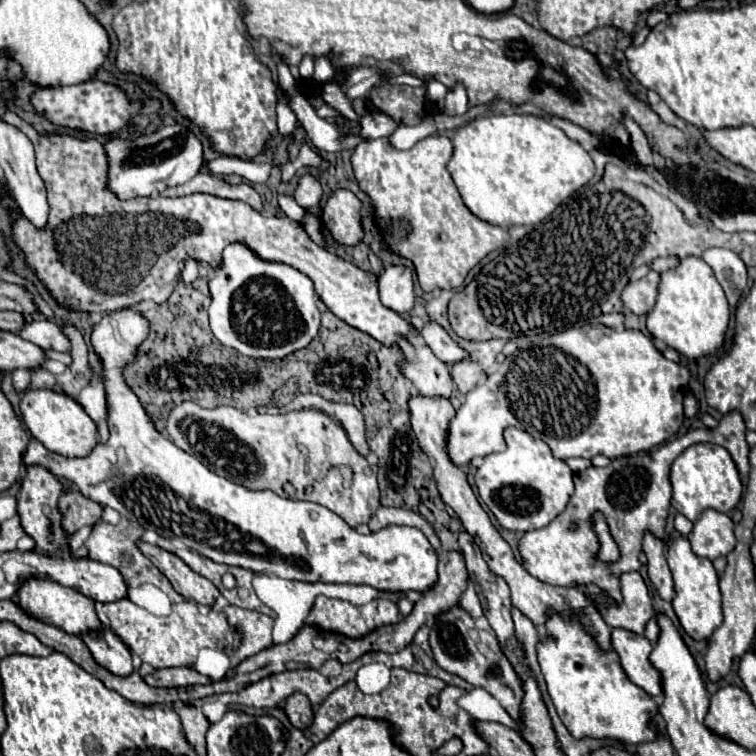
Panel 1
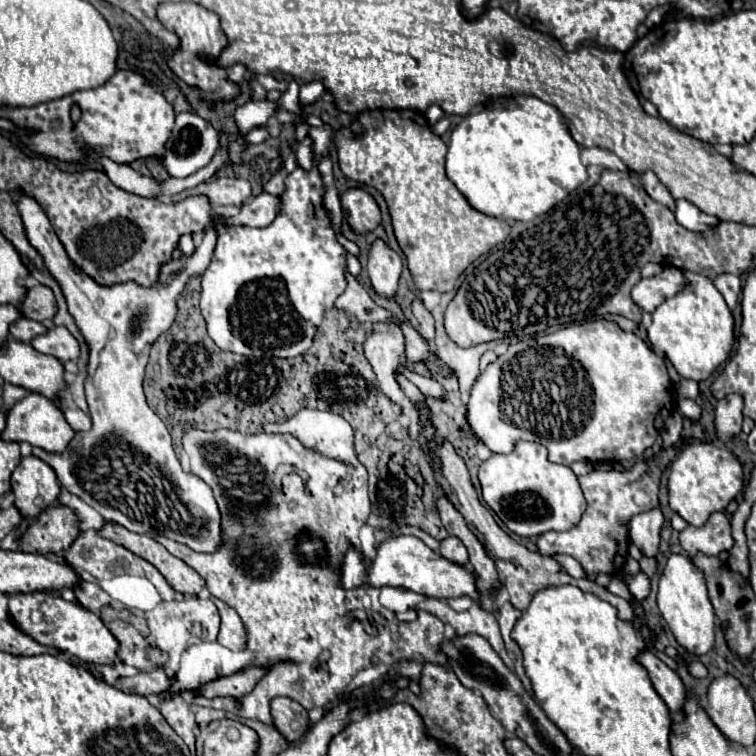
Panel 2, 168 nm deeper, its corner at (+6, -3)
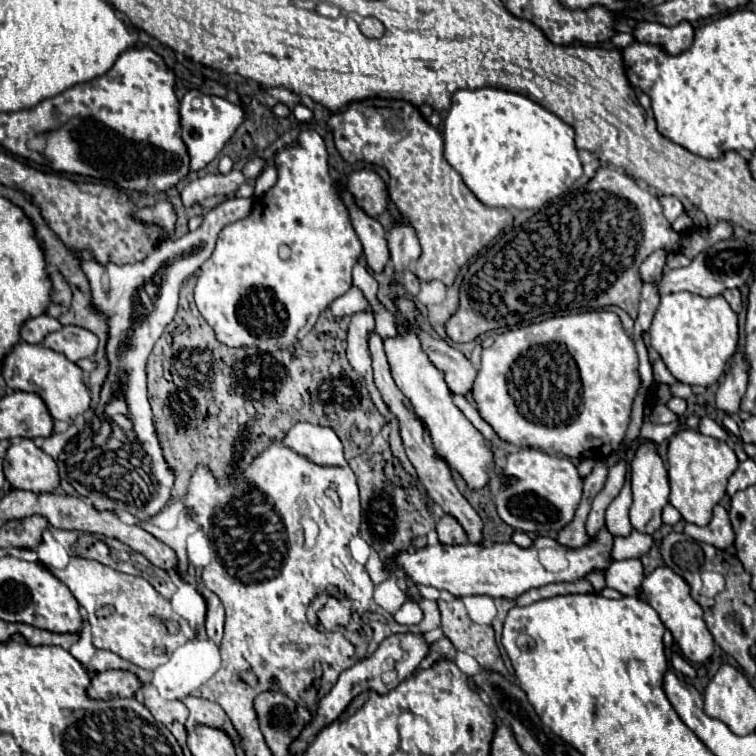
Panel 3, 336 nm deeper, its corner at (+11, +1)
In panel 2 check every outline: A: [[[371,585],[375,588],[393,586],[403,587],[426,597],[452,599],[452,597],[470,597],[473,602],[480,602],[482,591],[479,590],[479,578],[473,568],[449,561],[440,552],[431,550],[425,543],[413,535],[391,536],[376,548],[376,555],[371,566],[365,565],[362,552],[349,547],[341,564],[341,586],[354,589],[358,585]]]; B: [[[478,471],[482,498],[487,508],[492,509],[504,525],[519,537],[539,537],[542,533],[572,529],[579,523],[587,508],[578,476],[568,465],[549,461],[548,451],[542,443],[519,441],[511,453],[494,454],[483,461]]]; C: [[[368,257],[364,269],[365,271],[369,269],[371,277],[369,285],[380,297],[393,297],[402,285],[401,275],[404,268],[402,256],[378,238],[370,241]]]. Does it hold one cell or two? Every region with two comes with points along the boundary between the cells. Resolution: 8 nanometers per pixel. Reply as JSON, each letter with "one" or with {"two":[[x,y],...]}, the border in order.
{"A":"one","B":"one","C":"one"}

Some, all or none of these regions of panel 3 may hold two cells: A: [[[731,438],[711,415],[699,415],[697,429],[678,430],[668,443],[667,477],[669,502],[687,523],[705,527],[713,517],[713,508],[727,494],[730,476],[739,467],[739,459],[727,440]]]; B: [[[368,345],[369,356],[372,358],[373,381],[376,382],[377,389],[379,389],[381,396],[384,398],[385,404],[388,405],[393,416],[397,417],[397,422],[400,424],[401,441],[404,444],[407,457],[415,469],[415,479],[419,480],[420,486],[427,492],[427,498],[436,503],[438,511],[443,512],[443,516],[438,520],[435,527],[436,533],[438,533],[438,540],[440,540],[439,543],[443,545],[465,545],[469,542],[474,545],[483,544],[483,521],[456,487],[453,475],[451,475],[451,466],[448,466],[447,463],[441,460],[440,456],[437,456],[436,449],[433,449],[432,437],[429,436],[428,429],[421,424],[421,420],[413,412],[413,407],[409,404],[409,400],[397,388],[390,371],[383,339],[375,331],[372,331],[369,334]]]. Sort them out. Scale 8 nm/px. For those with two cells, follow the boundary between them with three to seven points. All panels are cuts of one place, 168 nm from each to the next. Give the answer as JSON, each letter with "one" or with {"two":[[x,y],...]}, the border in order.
{"A":{"two":[[696,429],[706,435],[726,441]]},"B":{"two":[[443,514],[449,514],[461,526],[468,542]]}}

